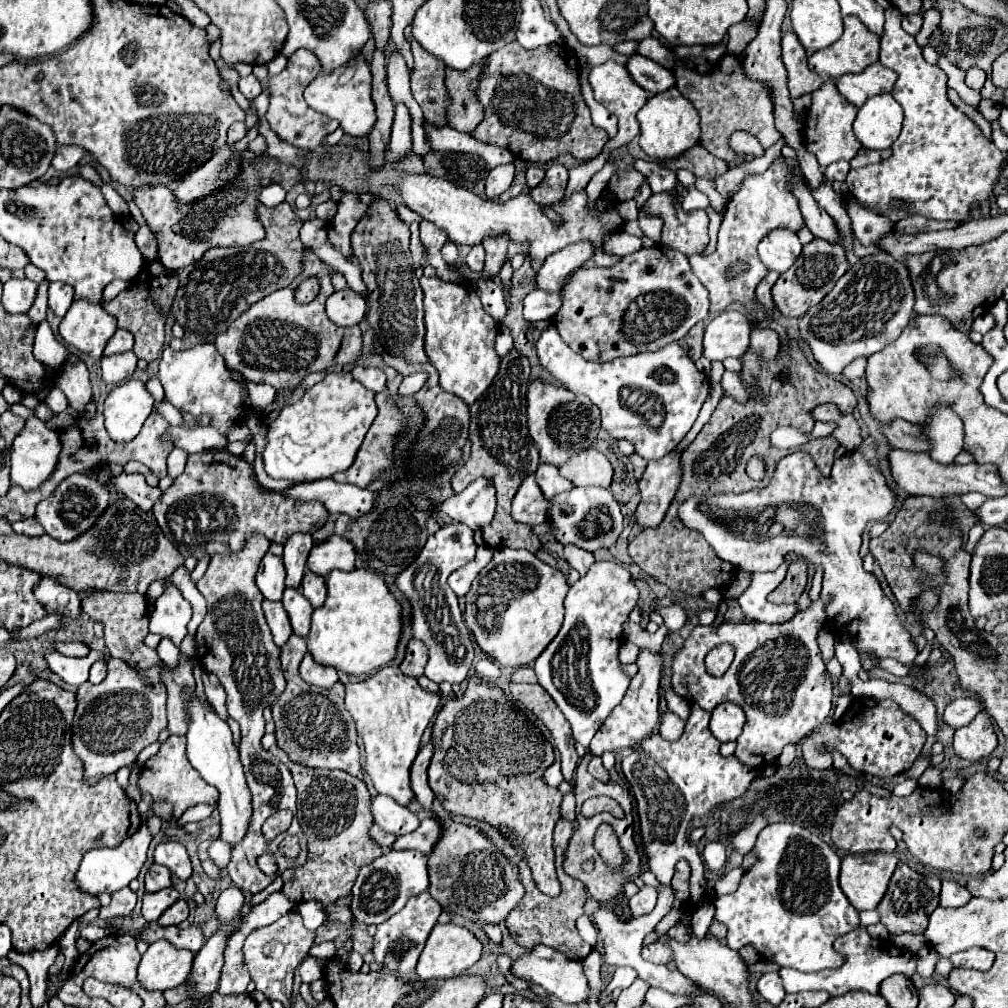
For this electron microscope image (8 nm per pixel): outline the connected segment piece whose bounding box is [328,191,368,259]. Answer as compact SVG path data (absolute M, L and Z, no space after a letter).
M344 193L342 203L338 203L338 213L332 221L328 221L328 241L338 249L346 259L352 259L350 235L356 223L366 215L368 205L362 205L356 193Z

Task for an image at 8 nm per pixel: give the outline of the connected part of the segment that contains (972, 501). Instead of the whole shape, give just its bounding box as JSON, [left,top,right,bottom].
[961,493,986,510]

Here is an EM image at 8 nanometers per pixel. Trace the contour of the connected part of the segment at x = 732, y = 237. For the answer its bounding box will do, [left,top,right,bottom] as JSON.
[690,159,804,359]

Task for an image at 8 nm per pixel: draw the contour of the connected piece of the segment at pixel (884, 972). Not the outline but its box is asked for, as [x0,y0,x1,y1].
[780,927,916,997]

